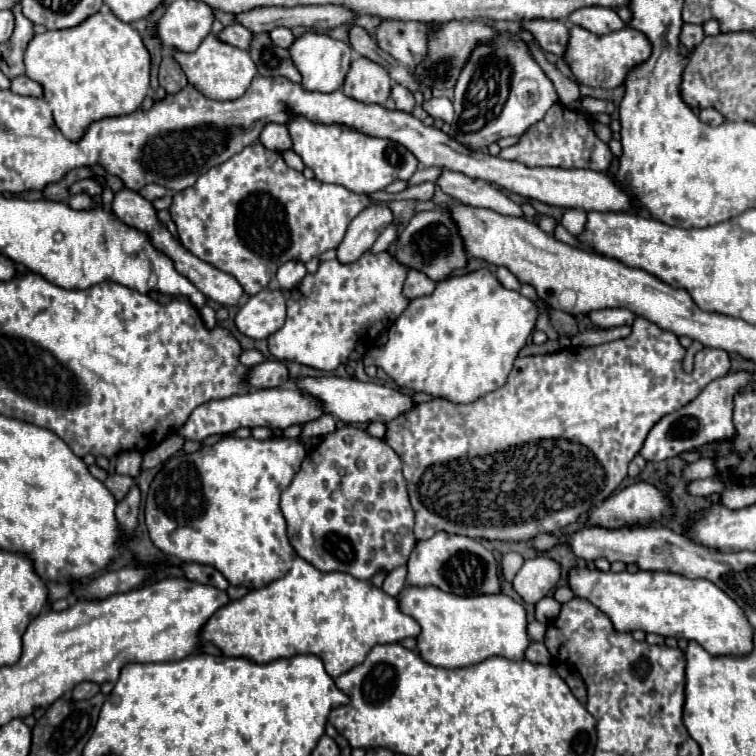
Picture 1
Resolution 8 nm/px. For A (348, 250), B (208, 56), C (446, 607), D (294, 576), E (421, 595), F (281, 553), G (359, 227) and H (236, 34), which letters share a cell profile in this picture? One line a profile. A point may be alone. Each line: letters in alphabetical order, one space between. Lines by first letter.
A G
B
C E
D
F
H

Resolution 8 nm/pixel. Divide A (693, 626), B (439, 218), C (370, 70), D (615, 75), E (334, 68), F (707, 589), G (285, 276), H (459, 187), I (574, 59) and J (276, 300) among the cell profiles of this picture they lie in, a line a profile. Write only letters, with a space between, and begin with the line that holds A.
A F
B
C
D I
E
G
H
J

